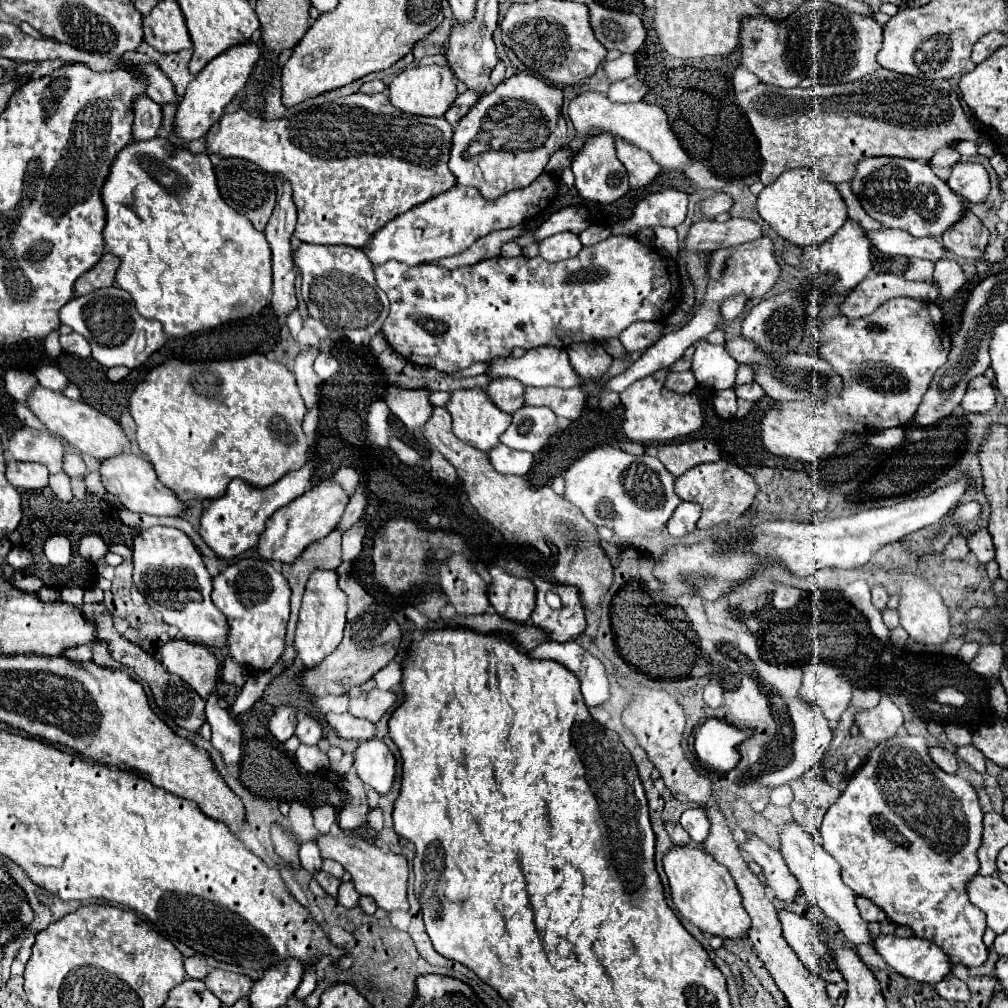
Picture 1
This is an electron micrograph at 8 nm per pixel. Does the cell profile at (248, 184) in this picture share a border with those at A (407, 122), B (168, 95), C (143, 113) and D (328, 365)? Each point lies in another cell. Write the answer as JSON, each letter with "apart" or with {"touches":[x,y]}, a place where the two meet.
{"A":{"touches":[253,162]},"B":"apart","C":"apart","D":"apart"}

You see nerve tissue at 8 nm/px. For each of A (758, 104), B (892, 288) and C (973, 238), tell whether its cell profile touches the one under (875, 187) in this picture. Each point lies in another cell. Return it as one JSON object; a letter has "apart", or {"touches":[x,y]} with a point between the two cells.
{"A":{"touches":[886,156]},"B":"apart","C":{"touches":[954,224]}}

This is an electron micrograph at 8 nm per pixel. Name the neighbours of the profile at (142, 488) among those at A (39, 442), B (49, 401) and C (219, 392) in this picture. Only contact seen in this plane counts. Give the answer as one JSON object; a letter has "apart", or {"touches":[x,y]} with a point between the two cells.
{"A":"apart","B":{"touches":[114,456]},"C":{"touches":[159,479]}}

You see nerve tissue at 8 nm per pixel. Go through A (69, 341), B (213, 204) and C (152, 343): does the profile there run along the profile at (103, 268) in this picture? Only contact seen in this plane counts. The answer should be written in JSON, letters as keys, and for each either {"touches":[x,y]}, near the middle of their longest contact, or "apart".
{"A":"apart","B":{"touches":[119,263]},"C":{"touches":[94,290]}}

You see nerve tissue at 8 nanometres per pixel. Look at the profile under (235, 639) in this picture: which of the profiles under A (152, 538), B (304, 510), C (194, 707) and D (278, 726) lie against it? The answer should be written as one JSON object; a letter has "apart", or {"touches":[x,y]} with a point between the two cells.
{"A":{"touches":[221,612]},"B":{"touches":[267,560]},"C":"apart","D":"apart"}

